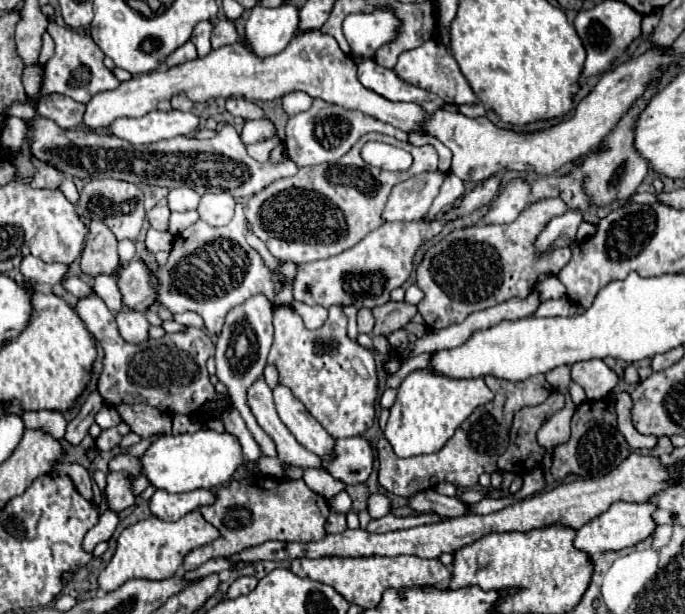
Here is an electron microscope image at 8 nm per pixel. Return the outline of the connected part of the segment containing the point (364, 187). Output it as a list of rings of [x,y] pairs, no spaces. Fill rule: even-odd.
[[[365,134],[361,140],[335,164],[305,166],[291,178],[281,178],[253,194],[245,202],[245,220],[251,224],[253,234],[263,240],[269,252],[281,262],[303,264],[311,260],[329,258],[355,246],[365,234],[381,226],[381,210],[387,204],[391,188],[421,172],[437,170],[437,152],[433,146],[413,146],[399,142],[385,134]],[[369,140],[387,142],[413,154],[413,166],[407,172],[385,172],[369,166],[361,158],[361,148]]]

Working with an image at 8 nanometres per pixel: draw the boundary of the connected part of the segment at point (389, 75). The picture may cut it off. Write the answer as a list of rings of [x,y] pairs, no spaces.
[[[355,58],[355,64],[359,66],[359,82],[389,100],[417,102],[429,114],[443,106],[443,100],[437,94],[425,92],[423,88],[417,88],[417,84],[405,84],[405,80],[401,80],[393,70],[381,68],[375,60]]]

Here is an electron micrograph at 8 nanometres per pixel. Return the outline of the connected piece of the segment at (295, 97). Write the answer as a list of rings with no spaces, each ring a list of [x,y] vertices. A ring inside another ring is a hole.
[[[293,92],[293,94],[287,94],[283,96],[283,110],[293,116],[293,114],[299,114],[299,112],[307,112],[313,104],[313,98],[303,94],[303,92]]]

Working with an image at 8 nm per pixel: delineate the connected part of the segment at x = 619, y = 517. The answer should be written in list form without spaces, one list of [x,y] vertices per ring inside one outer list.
[[[617,502],[613,504],[607,512],[603,512],[601,516],[593,518],[589,524],[585,524],[583,528],[577,530],[575,536],[575,548],[579,548],[581,552],[587,552],[589,556],[595,552],[607,552],[607,550],[621,550],[627,546],[633,546],[645,538],[651,536],[655,522],[651,518],[651,514],[655,512],[655,504],[645,502],[645,504],[631,504],[631,502]]]

